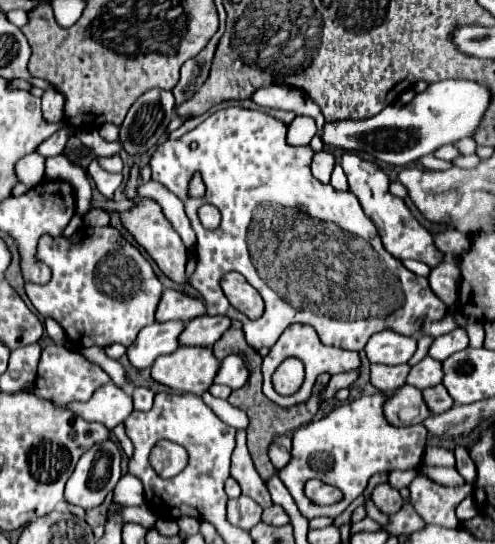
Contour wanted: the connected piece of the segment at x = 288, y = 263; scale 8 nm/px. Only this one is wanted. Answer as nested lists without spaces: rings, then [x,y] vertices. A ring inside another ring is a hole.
[[[229,106],[211,114],[195,130],[187,132],[179,140],[165,140],[163,144],[157,146],[155,156],[151,156],[151,170],[153,170],[151,178],[161,182],[177,198],[183,200],[185,212],[197,234],[197,246],[195,246],[197,270],[191,274],[189,284],[197,292],[201,292],[201,296],[207,300],[205,304],[207,312],[211,316],[227,316],[233,320],[241,320],[245,338],[251,348],[271,348],[277,342],[279,334],[289,324],[303,322],[317,330],[323,344],[355,350],[355,352],[363,350],[369,336],[375,334],[375,328],[395,330],[403,336],[417,336],[421,334],[421,328],[425,326],[427,320],[429,322],[443,320],[447,314],[447,306],[429,288],[427,278],[411,274],[399,260],[395,260],[393,256],[385,252],[373,222],[363,214],[361,204],[351,192],[339,192],[333,186],[329,184],[323,186],[319,180],[313,178],[311,146],[299,146],[299,148],[289,146],[285,142],[285,132],[287,132],[287,126],[281,120],[275,120],[273,116],[267,116],[257,110],[243,110],[239,106]],[[191,142],[199,144],[197,150],[189,148]],[[193,170],[201,172],[203,182],[207,186],[207,192],[203,198],[187,196],[187,184]],[[229,192],[233,194],[231,196],[233,200],[227,202]],[[203,204],[213,204],[221,212],[221,224],[217,230],[207,230],[199,222],[197,210]],[[231,270],[241,272],[247,278],[247,282],[265,300],[265,314],[259,320],[249,320],[239,310],[231,308],[225,294],[221,292],[219,280],[225,272],[231,272]]]

